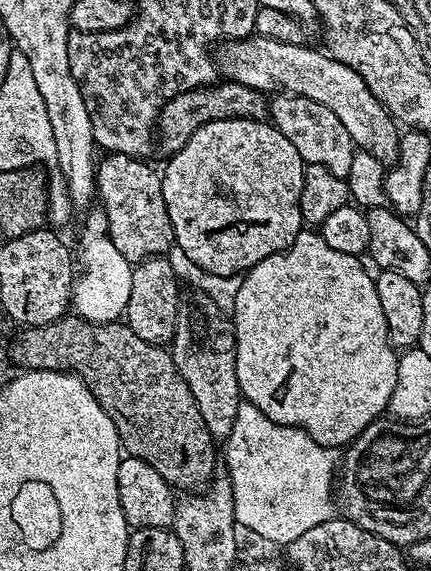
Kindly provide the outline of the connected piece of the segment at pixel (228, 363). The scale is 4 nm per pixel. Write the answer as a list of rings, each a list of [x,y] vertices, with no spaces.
[[[200,292],[190,293],[189,302],[182,301],[177,308],[177,331],[173,334],[171,353],[175,360],[175,368],[187,380],[187,388],[191,388],[191,396],[195,396],[195,404],[199,408],[199,416],[207,424],[214,439],[228,438],[235,424],[235,412],[241,403],[241,389],[235,372],[237,359],[237,337],[233,331],[232,321],[227,317],[222,307],[212,302],[206,294]]]

